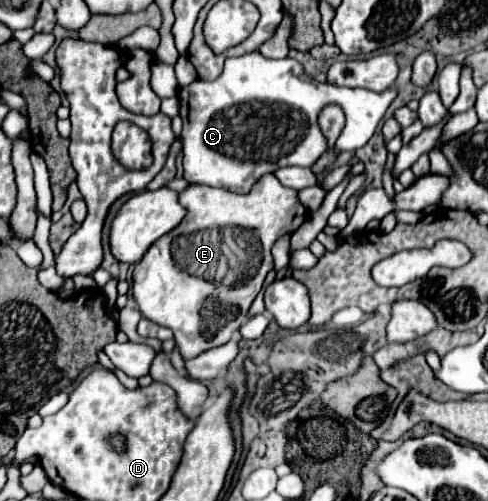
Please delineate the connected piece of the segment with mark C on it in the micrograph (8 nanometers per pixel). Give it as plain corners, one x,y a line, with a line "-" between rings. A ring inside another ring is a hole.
253,51
243,57
229,57
217,79
197,79
181,87
177,97
183,119
183,179
187,183
247,193
261,175
285,165
311,167
329,149
317,121
329,103
339,105
345,113
345,127
337,139
337,149
355,153
373,137
379,121
397,97
397,87
375,93
315,83
295,59
267,59

